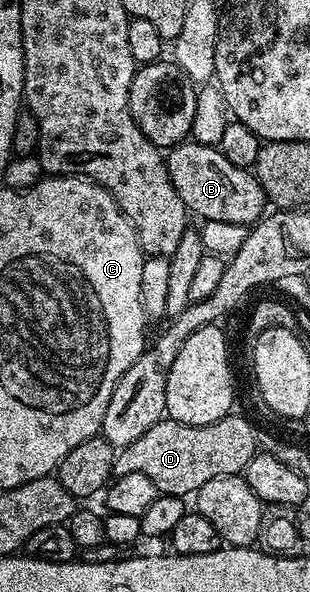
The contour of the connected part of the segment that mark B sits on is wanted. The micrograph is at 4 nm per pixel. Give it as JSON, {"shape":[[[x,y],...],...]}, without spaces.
{"shape":[[[195,142],[178,144],[167,153],[166,163],[178,198],[182,198],[189,213],[197,212],[201,221],[252,226],[265,215],[266,197],[255,175],[247,168],[234,166],[234,162],[226,162],[219,147]]]}

